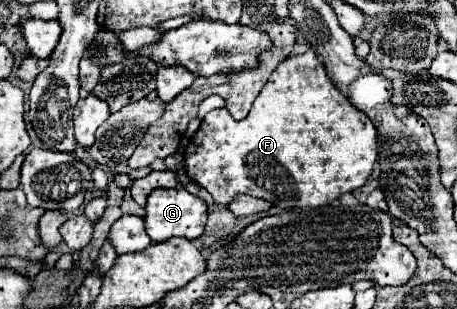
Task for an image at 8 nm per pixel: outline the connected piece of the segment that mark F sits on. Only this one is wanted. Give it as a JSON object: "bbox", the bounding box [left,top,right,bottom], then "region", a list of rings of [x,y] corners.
{"bbox":[184,48,378,210],"region":[[[312,48],[304,54],[288,56],[272,72],[270,80],[254,100],[248,118],[242,122],[236,122],[226,108],[208,112],[184,152],[188,178],[206,188],[214,202],[228,206],[236,194],[248,194],[268,200],[284,210],[318,208],[364,186],[372,174],[376,158],[378,142],[372,120],[354,108],[350,100],[334,86],[334,82],[326,76],[324,62]]]}

